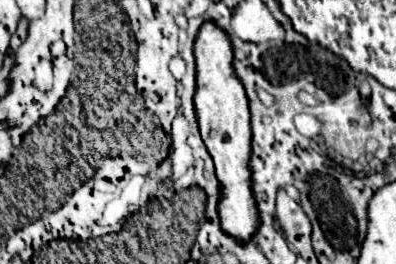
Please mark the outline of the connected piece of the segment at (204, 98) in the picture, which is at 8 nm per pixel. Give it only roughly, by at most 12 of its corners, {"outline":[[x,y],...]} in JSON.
{"outline":[[230,36],[194,42],[196,118],[220,184],[224,234],[260,226],[250,106]]}

